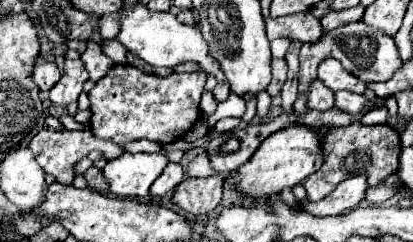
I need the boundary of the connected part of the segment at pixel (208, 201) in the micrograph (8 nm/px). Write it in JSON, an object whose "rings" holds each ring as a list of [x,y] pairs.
{"rings":[[[207,176],[207,178],[185,178],[177,184],[171,202],[191,214],[207,214],[217,208],[223,194],[225,176]]]}

